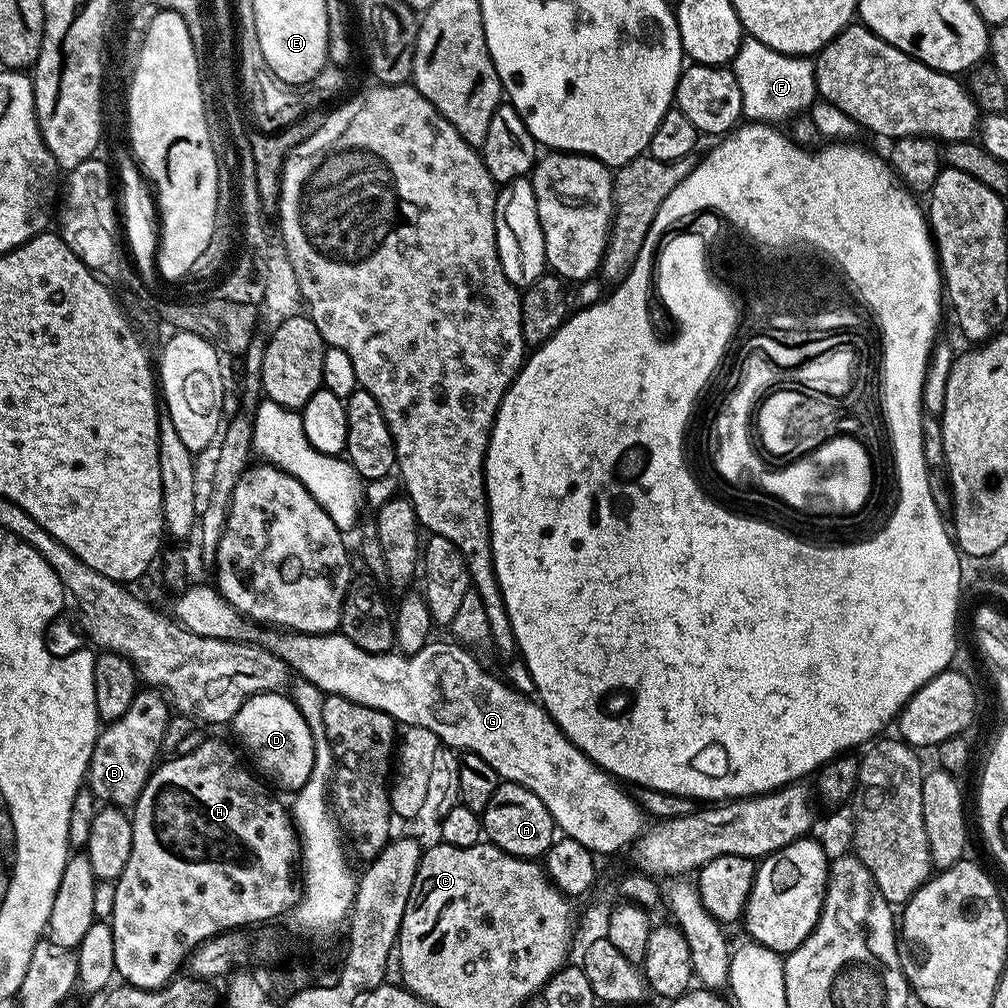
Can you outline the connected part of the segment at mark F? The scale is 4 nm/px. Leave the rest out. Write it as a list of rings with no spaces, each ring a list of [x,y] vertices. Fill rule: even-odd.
[[[746,36],[735,54],[732,69],[742,93],[743,117],[753,123],[789,121],[807,111],[817,99],[816,65],[811,57],[784,55]]]

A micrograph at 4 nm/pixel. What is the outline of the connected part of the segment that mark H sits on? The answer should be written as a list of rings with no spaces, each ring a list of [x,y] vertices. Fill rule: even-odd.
[[[208,740],[205,744],[197,746],[193,752],[185,756],[173,755],[168,761],[157,763],[148,776],[142,794],[136,799],[131,809],[130,817],[133,828],[133,845],[130,846],[129,861],[125,869],[114,883],[114,908],[110,925],[114,938],[114,966],[115,975],[125,984],[132,984],[135,988],[145,988],[151,992],[164,988],[185,967],[188,956],[200,944],[221,932],[232,929],[243,929],[245,926],[256,926],[259,920],[272,920],[284,911],[295,909],[301,895],[298,887],[298,861],[302,856],[300,838],[296,825],[290,815],[286,804],[275,800],[246,769],[240,765],[240,760],[224,744],[216,740]]]

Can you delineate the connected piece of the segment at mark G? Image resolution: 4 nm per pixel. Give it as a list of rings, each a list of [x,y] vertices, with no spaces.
[[[211,583],[208,584],[196,584],[193,588],[186,589],[176,600],[175,619],[194,634],[202,634],[202,638],[259,644],[261,648],[282,658],[282,662],[286,662],[299,679],[308,680],[325,694],[341,696],[350,702],[377,708],[395,720],[397,725],[425,728],[438,734],[440,741],[453,750],[473,752],[478,754],[478,758],[486,758],[486,762],[494,766],[501,781],[521,784],[526,790],[536,794],[553,816],[555,827],[563,835],[574,838],[574,842],[582,842],[582,846],[586,846],[593,854],[616,852],[624,847],[627,849],[635,844],[636,839],[645,831],[645,809],[637,804],[629,793],[627,796],[609,773],[598,767],[587,754],[578,750],[564,737],[563,730],[552,721],[544,707],[523,692],[516,691],[503,679],[500,678],[500,681],[498,677],[491,676],[484,669],[487,667],[467,647],[456,642],[429,642],[425,648],[418,650],[418,654],[410,657],[395,651],[367,652],[354,646],[354,642],[350,642],[350,638],[346,638],[338,630],[306,634],[261,626],[243,616]]]

